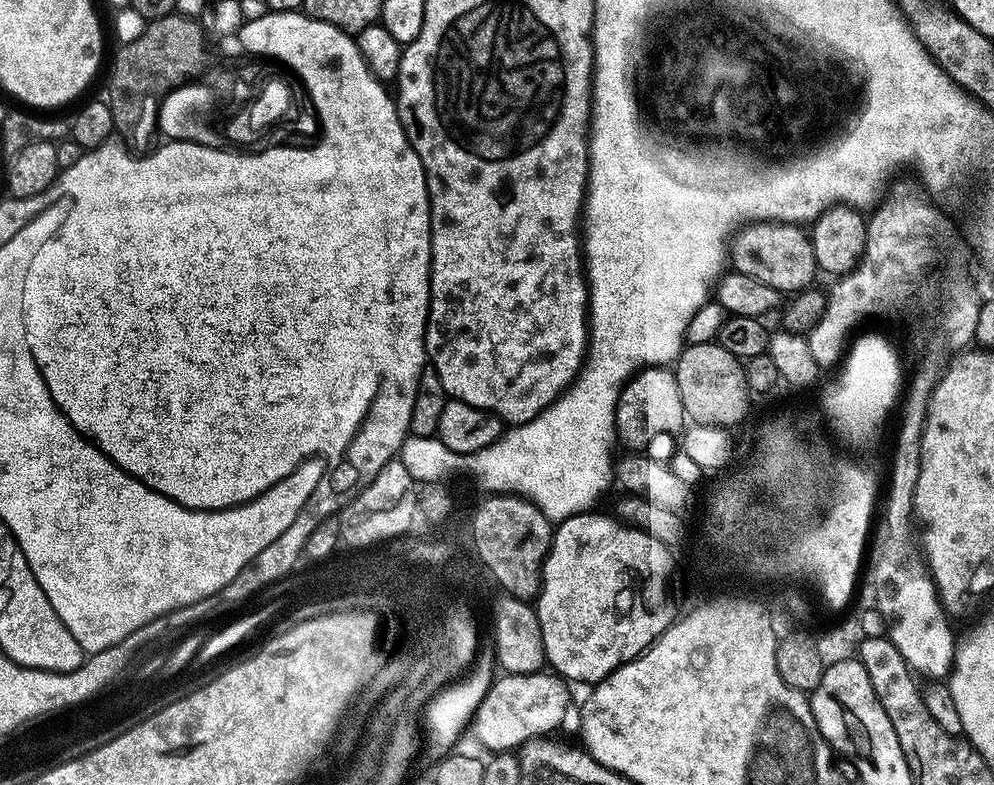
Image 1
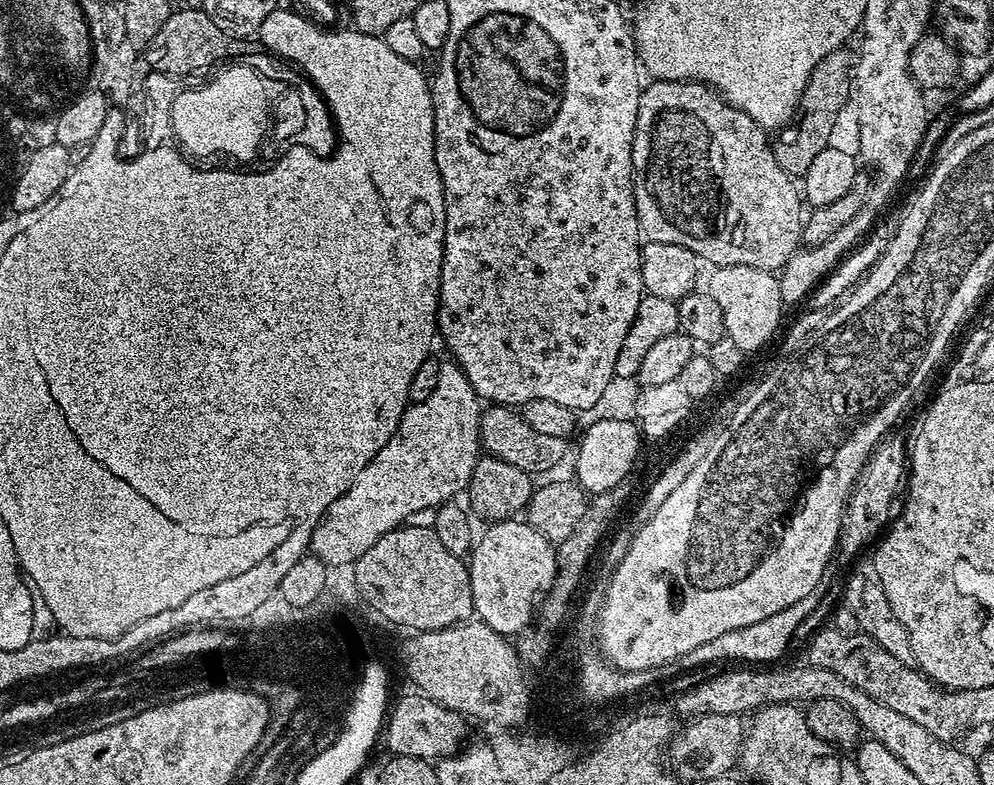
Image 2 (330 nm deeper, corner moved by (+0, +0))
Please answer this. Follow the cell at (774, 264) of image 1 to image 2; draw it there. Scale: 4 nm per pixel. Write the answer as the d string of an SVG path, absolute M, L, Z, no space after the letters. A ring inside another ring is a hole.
M656 80L645 87L638 102L638 118L636 119L636 133L632 139L632 193L636 199L636 216L640 220L640 231L651 242L662 242L682 246L690 250L701 261L709 260L710 265L750 266L758 270L775 273L783 269L784 263L798 251L802 244L802 192L797 181L789 176L782 166L778 166L776 156L772 153L770 136L754 118L750 118L742 110L728 103L715 88L696 80Z

